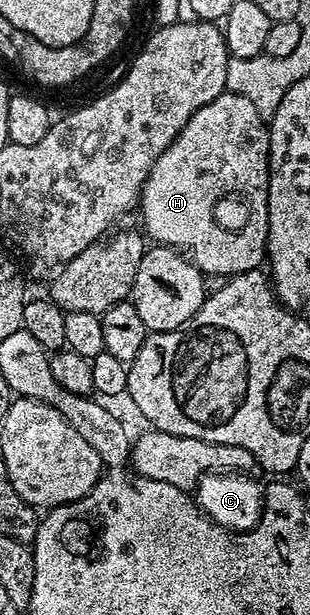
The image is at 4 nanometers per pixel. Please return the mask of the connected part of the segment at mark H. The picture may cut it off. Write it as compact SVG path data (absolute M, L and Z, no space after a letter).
M228 90L221 92L219 98L207 102L207 106L195 110L195 114L191 114L187 126L183 126L183 130L173 139L171 146L167 146L167 150L163 150L163 154L159 154L159 158L151 166L145 179L145 185L141 187L139 212L140 208L141 216L145 219L144 235L158 245L176 248L205 276L225 275L231 277L235 274L243 274L247 270L261 268L266 263L269 247L269 130L266 117L261 116L259 110L255 110L254 104L248 98L243 98L243 94L235 94Z

